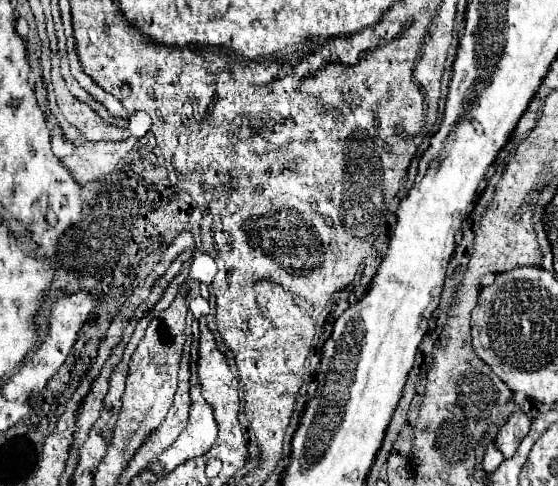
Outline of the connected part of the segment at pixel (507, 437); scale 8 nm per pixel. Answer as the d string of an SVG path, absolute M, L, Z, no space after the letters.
M515 410L507 418L507 422L499 428L499 432L495 436L495 444L503 452L505 458L511 458L515 454L517 446L529 432L529 426L531 426L531 418L523 410Z

